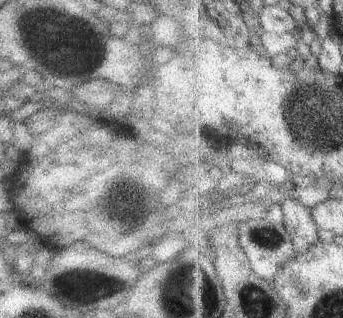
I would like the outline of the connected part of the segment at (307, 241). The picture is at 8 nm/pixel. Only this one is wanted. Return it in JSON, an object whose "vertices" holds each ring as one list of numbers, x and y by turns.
{"vertices":[[286,198,282,200,282,208,284,208,284,224,290,232,297,252,305,251,319,242,319,229,308,206,304,206,294,198]]}

